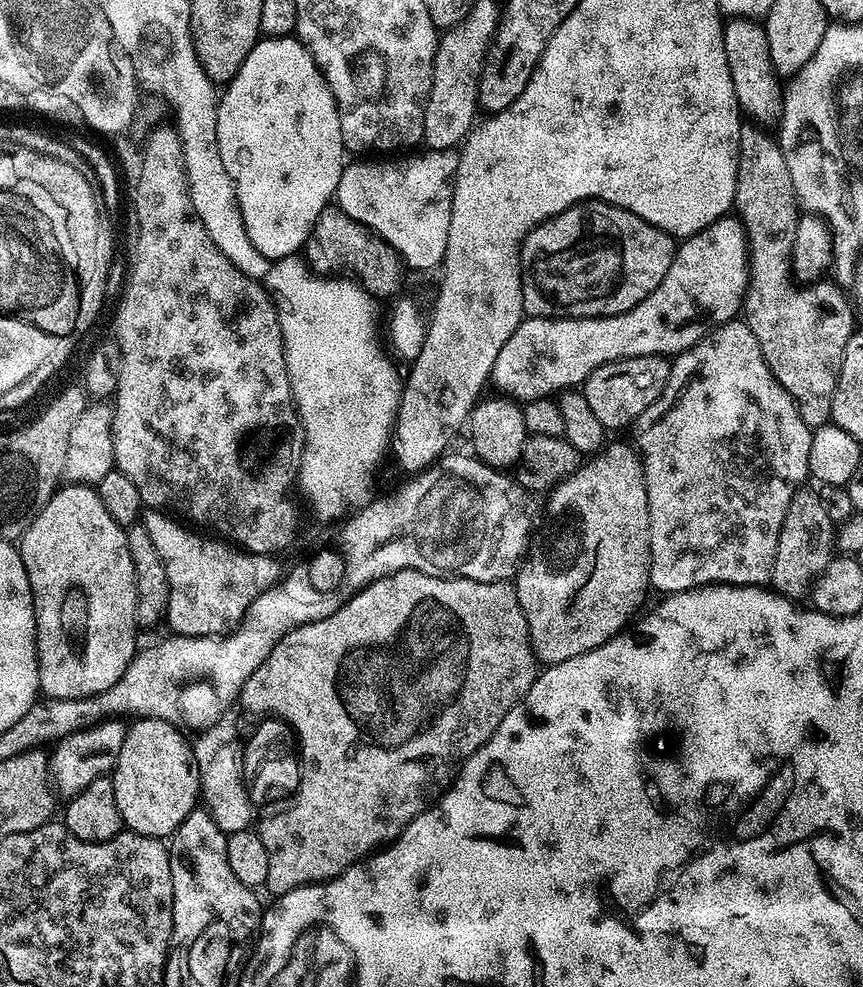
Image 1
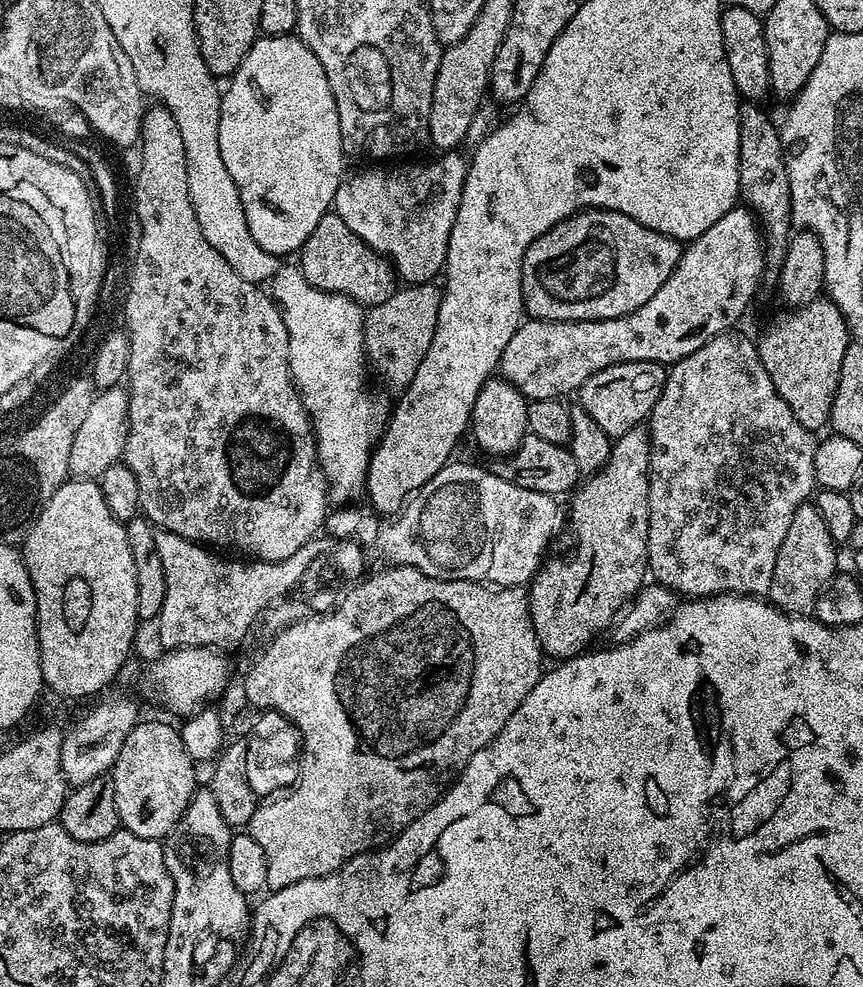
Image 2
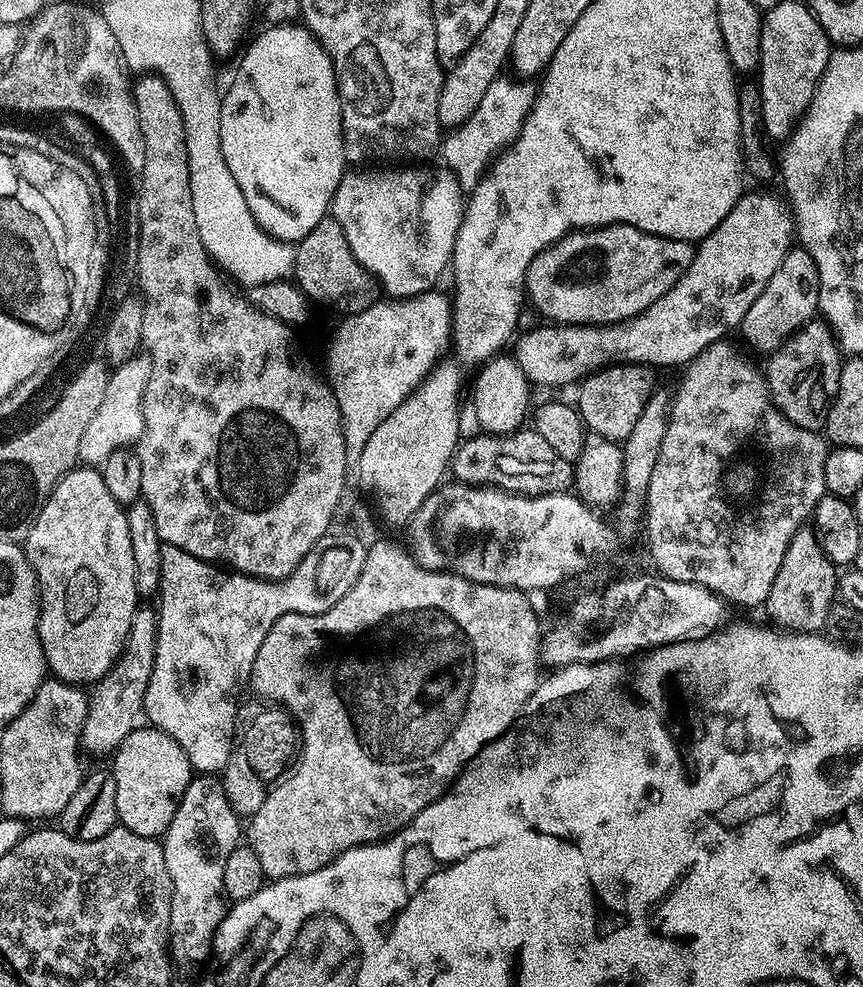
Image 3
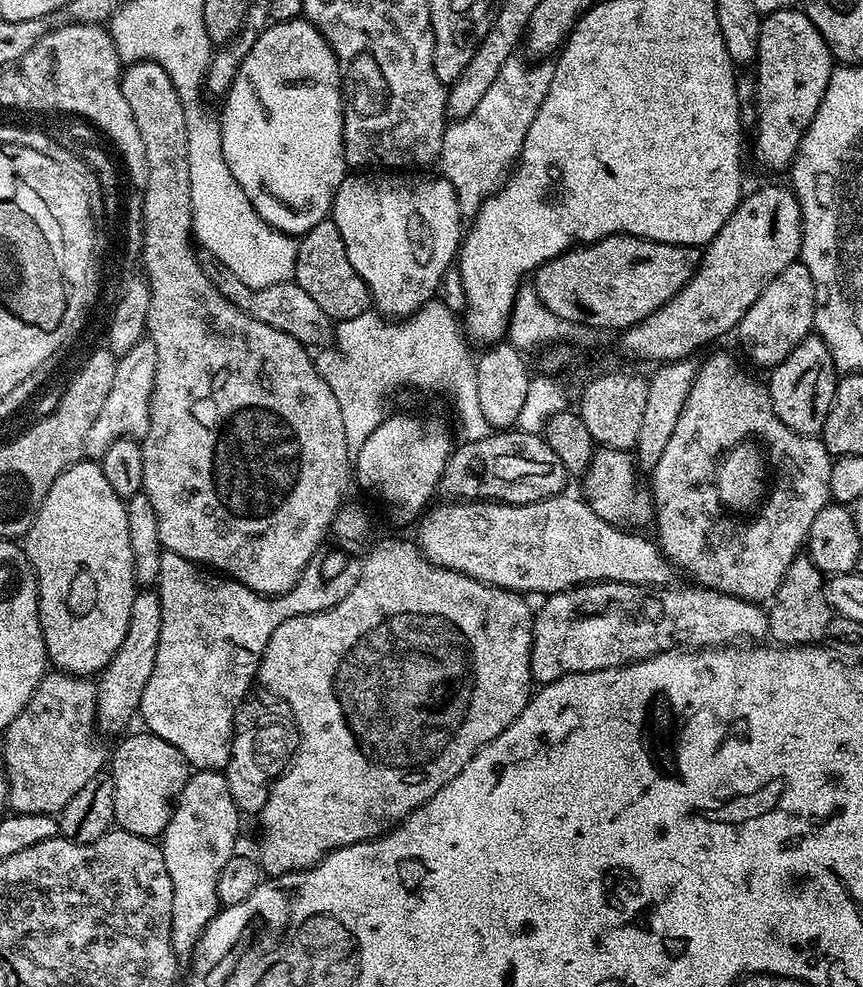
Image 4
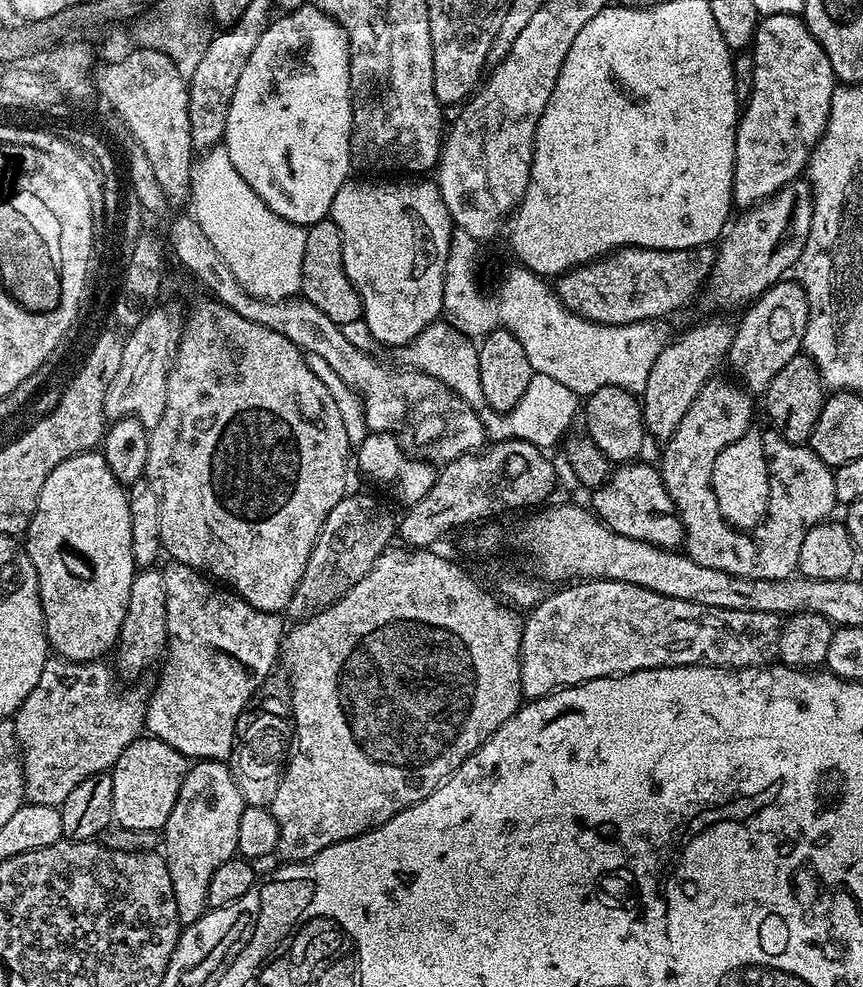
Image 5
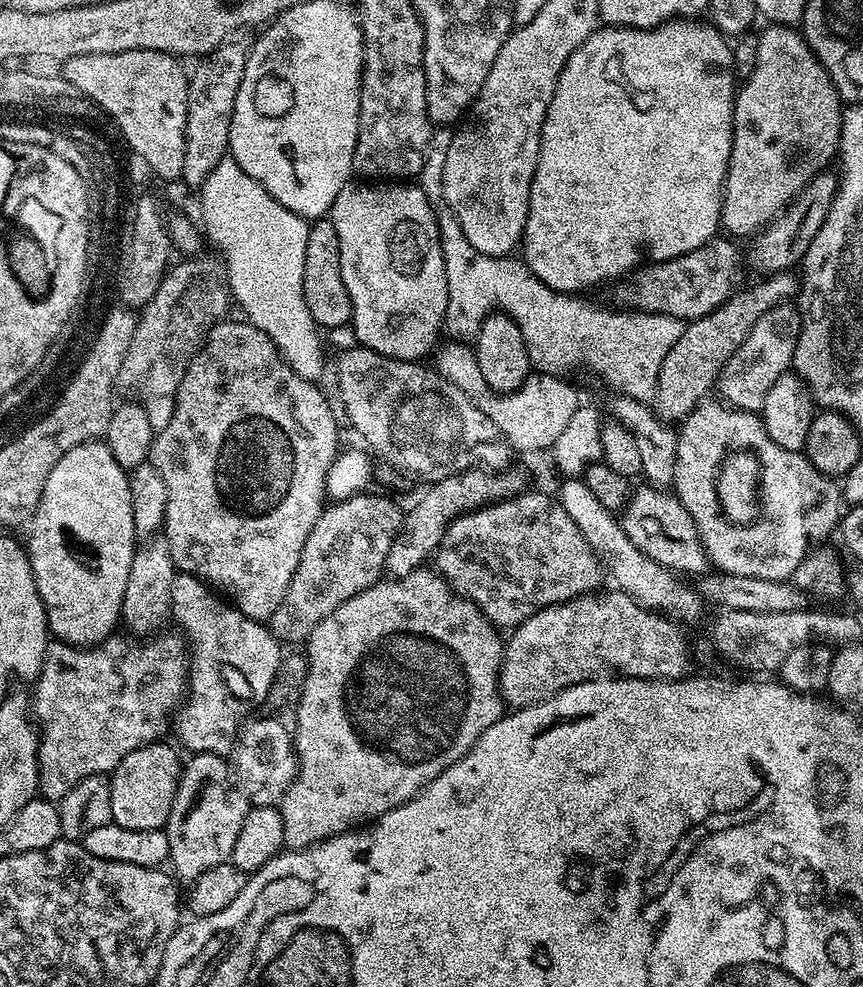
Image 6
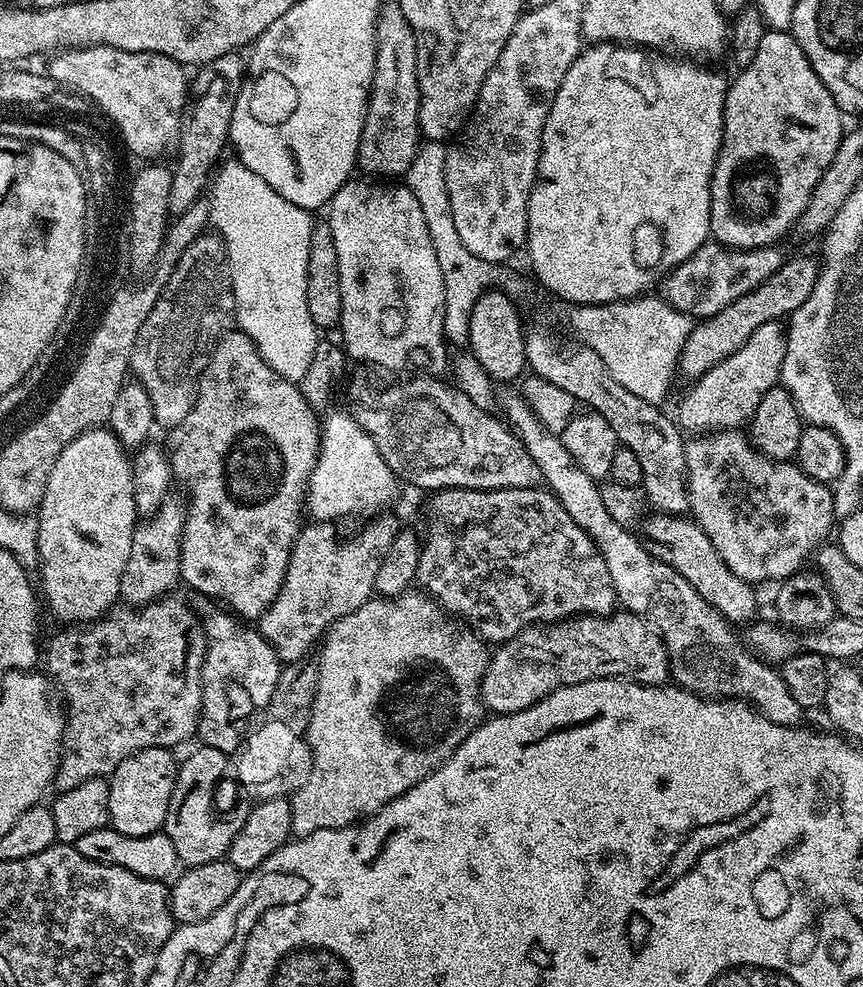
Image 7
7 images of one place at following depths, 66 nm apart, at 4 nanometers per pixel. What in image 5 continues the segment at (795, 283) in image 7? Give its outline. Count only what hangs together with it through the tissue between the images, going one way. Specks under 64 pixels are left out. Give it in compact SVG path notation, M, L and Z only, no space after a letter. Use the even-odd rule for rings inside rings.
M708 320L705 324L694 325L677 340L676 337L669 339L650 369L650 378L646 378L646 390L642 394L644 427L649 437L657 436L660 442L667 442L674 430L678 430L682 418L686 418L686 410L690 410L690 402L694 402L702 386L717 375L716 367L727 361L733 331L731 323Z

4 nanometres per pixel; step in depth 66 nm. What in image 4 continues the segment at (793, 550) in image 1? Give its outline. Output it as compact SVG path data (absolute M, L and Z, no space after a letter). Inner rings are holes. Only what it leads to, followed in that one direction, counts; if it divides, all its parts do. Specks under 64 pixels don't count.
M801 554L790 562L776 595L767 609L768 636L780 646L816 646L828 635L834 615L824 593L825 573L815 565L808 554Z

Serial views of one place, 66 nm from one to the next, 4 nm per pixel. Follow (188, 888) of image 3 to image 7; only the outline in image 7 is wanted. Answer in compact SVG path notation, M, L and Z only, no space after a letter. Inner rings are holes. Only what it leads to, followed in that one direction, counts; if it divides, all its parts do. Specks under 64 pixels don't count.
M199 747L179 761L174 794L170 794L170 810L162 829L170 842L174 842L177 861L184 866L225 859L228 847L234 842L238 830L242 830L250 811L249 801L244 798L234 801L229 808L220 809L216 805L216 787L228 772L230 756L220 748Z

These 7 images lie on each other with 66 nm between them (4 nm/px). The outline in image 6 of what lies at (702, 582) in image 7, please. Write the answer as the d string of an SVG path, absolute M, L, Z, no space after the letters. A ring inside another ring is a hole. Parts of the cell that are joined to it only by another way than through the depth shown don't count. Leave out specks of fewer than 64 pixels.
M655 486L643 487L637 487L633 491L618 516L626 538L630 538L630 542L634 542L634 546L638 546L638 550L642 550L642 554L646 554L646 558L658 562L664 568L677 574L685 574L684 572L707 573L710 568L710 561L708 555L704 553L704 543L700 540L698 526L694 526L694 518L690 518L686 506L682 506L679 497L671 491Z

